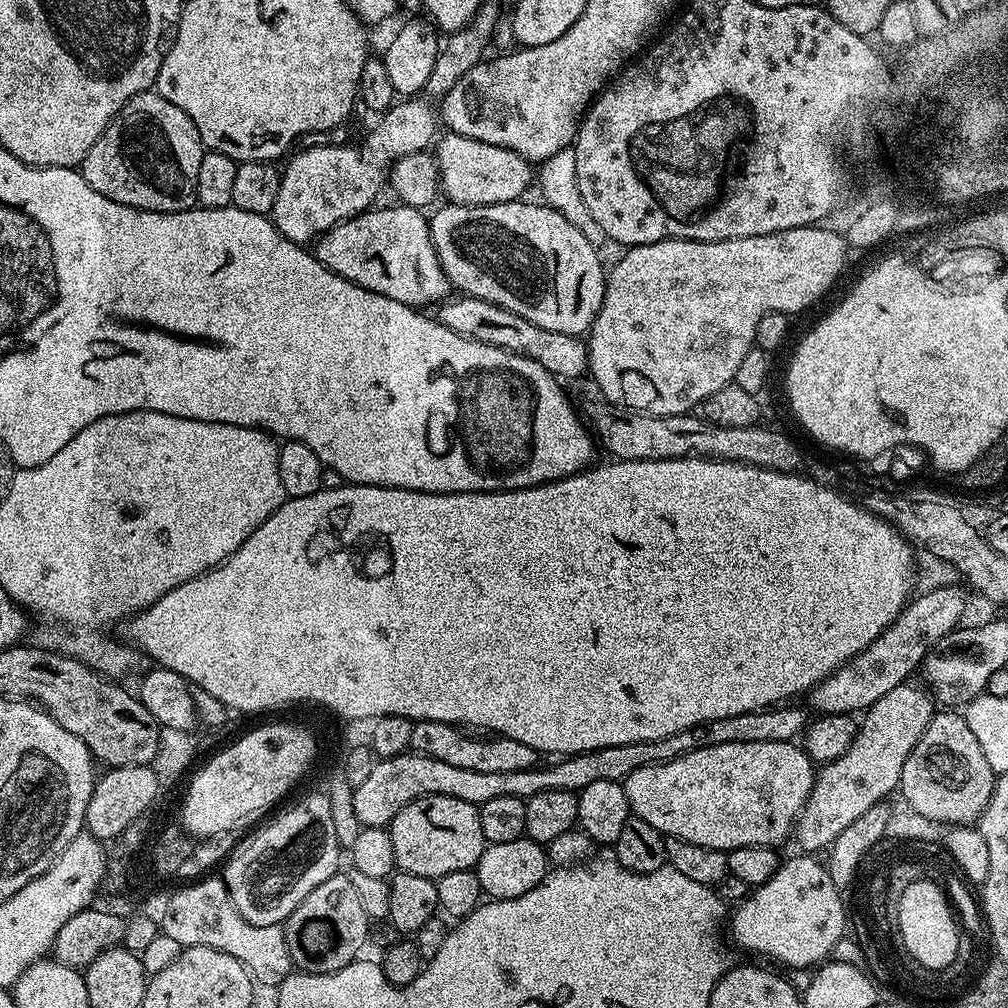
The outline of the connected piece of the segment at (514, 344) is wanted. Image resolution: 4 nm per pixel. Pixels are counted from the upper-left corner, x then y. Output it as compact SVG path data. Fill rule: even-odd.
M456 294L440 301L434 316L442 326L446 326L446 330L454 330L454 334L462 338L486 342L486 346L498 346L502 350L522 354L538 362L538 366L545 368L551 376L555 376L561 382L576 380L588 372L588 346L580 336L558 334L558 330L542 330L542 326L526 322L522 314L514 314L514 310L506 310L494 302Z

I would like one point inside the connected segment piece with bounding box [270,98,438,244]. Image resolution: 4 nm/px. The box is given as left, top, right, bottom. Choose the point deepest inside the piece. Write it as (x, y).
(320, 187)

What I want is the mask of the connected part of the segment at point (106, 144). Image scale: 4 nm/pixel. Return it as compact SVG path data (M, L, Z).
M155 90L139 92L90 146L82 175L98 194L147 212L184 212L197 207L198 165L205 154L194 122Z

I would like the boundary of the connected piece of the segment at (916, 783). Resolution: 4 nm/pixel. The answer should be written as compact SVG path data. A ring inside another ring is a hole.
M940 710L935 713L930 722L930 726L926 726L926 730L922 734L922 738L918 738L918 746L914 746L914 750L910 750L910 758L906 758L906 766L902 766L902 778L898 789L899 795L904 795L904 800L917 812L920 816L925 816L928 820L933 820L936 824L944 824L943 826L972 826L979 821L980 816L986 810L986 806L992 797L992 791L996 785L997 773L993 772L990 762L986 762L986 754L982 754L982 746L978 746L978 738L974 738L974 730L970 730L970 726L964 721L963 715L956 710Z

